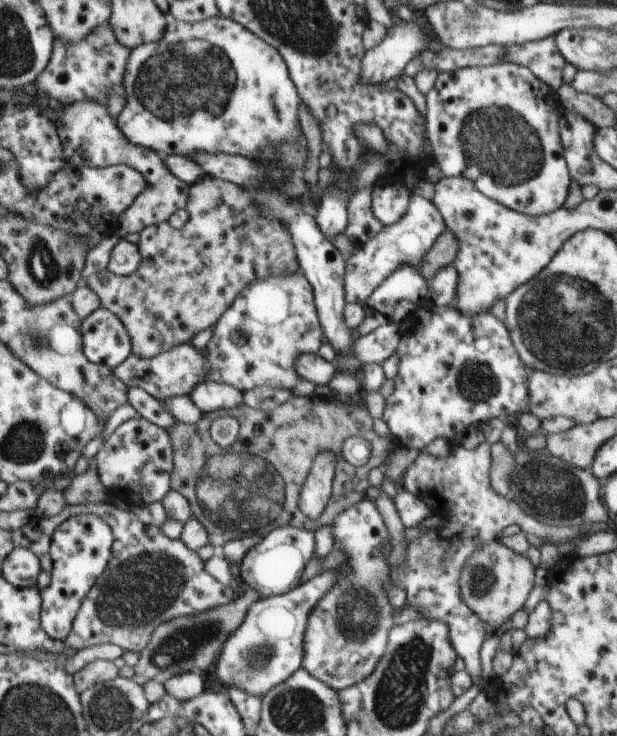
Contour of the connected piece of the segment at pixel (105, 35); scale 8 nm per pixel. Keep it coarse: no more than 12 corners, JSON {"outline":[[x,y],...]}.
{"outline":[[108,25],[53,41],[33,86],[52,106],[105,105],[130,51]]}

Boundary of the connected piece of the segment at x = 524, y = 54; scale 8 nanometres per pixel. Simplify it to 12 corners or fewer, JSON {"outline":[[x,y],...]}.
{"outline":[[555,36],[502,46],[506,63],[529,68],[557,91],[565,58]]}

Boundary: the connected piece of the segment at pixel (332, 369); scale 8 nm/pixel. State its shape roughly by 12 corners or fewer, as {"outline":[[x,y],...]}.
{"outline":[[314,353],[300,355],[295,369],[315,385],[330,385],[336,363]]}

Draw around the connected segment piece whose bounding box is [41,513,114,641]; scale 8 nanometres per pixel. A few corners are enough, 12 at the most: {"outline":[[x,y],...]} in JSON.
{"outline":[[94,513],[52,537],[41,626],[63,641],[106,570],[114,537]]}

